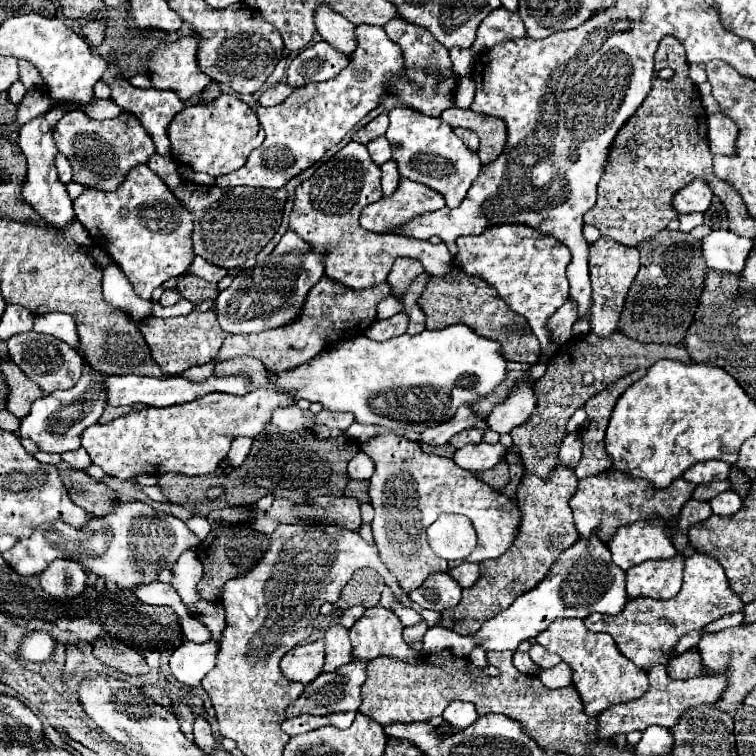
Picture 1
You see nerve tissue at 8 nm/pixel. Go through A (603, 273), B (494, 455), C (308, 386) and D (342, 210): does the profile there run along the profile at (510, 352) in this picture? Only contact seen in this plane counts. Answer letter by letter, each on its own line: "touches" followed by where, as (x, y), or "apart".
A: apart
B: apart
C: touches (477, 333)
D: touches (445, 274)

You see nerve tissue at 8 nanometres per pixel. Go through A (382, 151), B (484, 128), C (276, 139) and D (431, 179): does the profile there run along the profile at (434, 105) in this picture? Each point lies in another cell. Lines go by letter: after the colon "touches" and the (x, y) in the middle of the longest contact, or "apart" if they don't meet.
A: apart
B: touches (446, 109)
C: touches (401, 55)
D: touches (420, 111)

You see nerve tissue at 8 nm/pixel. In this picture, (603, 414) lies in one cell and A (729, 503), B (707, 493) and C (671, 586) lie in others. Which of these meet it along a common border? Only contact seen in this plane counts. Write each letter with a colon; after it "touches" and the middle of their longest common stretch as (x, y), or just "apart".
A: apart
B: apart
C: apart

